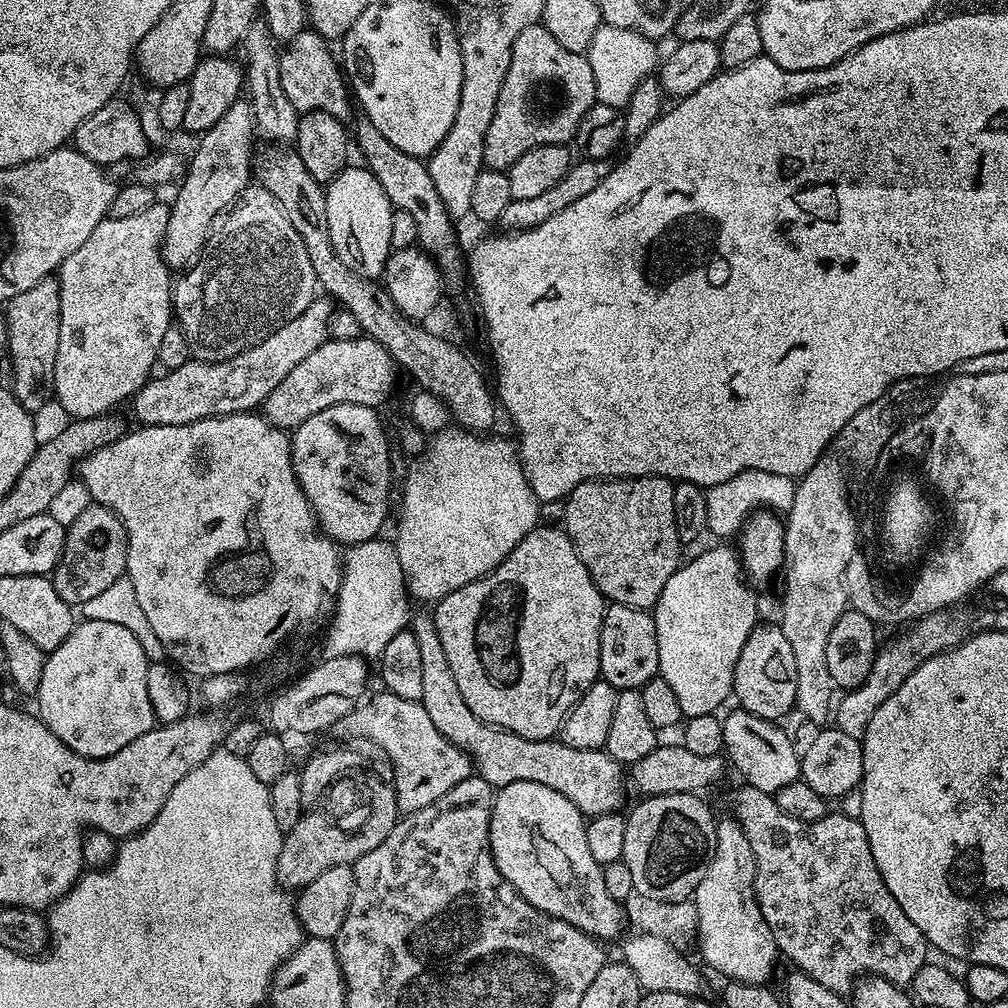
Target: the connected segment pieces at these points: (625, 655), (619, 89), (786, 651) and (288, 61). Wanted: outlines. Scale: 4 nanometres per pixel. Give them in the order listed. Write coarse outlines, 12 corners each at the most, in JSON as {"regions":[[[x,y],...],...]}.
{"regions":[[[609,603],[600,676],[617,690],[657,679],[658,634],[643,608]],[[601,23],[586,53],[597,101],[627,109],[657,41]],[[757,623],[733,671],[735,703],[773,722],[796,707],[794,653]],[[299,32],[280,58],[297,113],[347,121],[350,85],[329,41]]]}

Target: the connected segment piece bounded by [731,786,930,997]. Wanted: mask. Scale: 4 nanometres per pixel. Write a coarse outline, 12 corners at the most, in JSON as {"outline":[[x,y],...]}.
{"outline":[[733,794],[777,953],[842,997],[929,959],[855,815]]}

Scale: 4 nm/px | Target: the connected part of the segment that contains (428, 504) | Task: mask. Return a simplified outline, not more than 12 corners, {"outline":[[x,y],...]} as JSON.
{"outline":[[449,426],[408,472],[394,543],[439,602],[537,527],[517,445]]}

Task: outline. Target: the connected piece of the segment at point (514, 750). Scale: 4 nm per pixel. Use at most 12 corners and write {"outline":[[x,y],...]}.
{"outline":[[411,621],[419,702],[487,784],[542,782],[588,818],[620,810],[625,765],[519,736],[462,702],[437,621]]}

